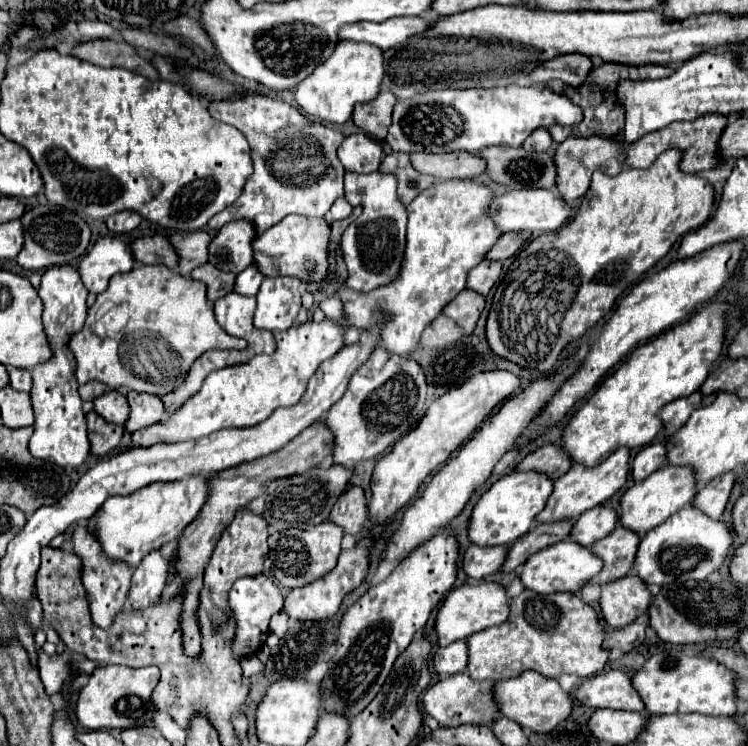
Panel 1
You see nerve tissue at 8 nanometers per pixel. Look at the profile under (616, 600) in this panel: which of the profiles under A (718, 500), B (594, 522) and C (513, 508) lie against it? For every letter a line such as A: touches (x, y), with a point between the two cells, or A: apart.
A: apart
B: apart
C: apart

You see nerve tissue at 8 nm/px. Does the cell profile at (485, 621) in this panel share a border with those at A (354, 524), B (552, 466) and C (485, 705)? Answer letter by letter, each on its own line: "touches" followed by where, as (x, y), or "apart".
A: apart
B: apart
C: apart

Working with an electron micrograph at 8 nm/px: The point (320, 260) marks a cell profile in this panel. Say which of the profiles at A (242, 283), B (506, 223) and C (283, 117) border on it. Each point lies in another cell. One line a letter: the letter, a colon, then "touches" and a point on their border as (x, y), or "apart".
A: touches (259, 270)
B: apart
C: touches (291, 214)

